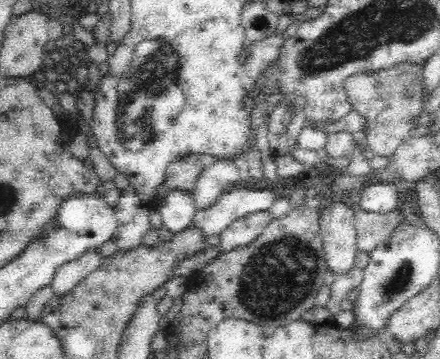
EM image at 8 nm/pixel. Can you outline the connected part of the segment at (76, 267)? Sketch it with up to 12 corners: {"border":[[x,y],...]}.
{"border":[[88,251],[64,262],[49,287],[56,297],[71,290],[100,264]]}

